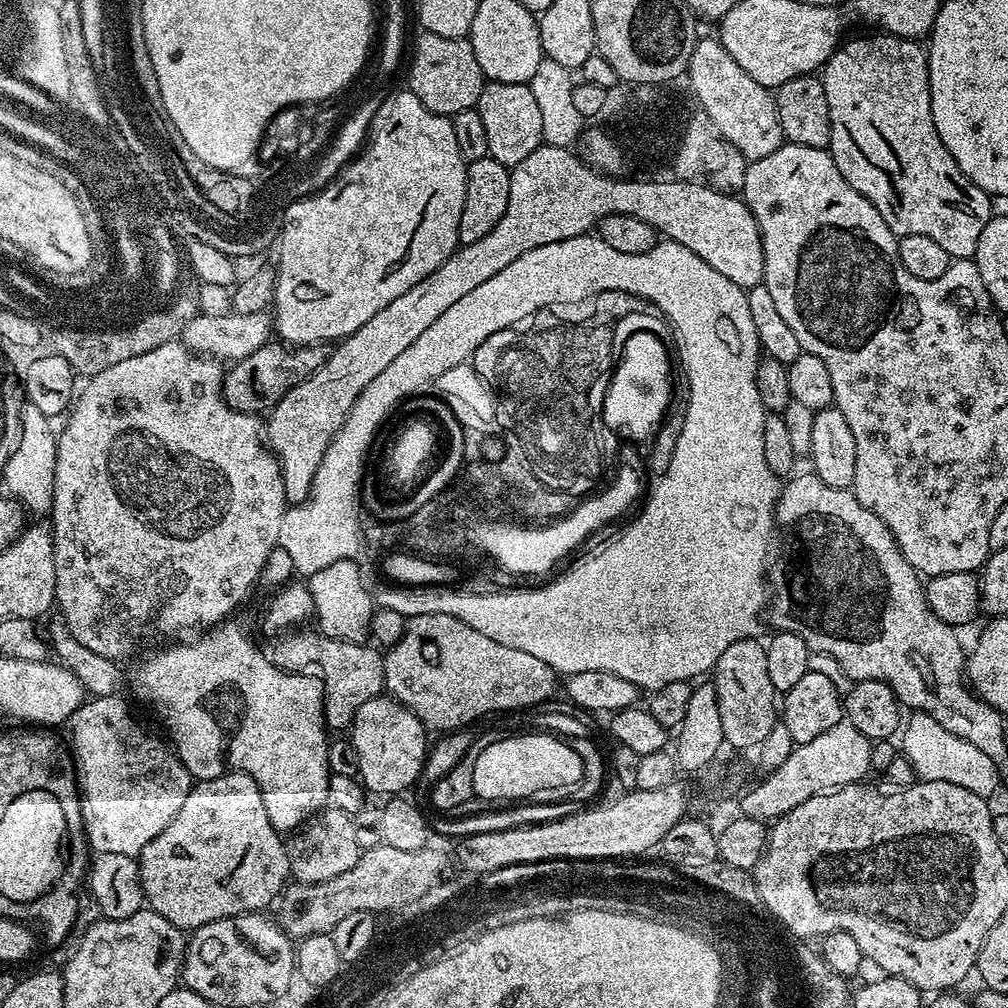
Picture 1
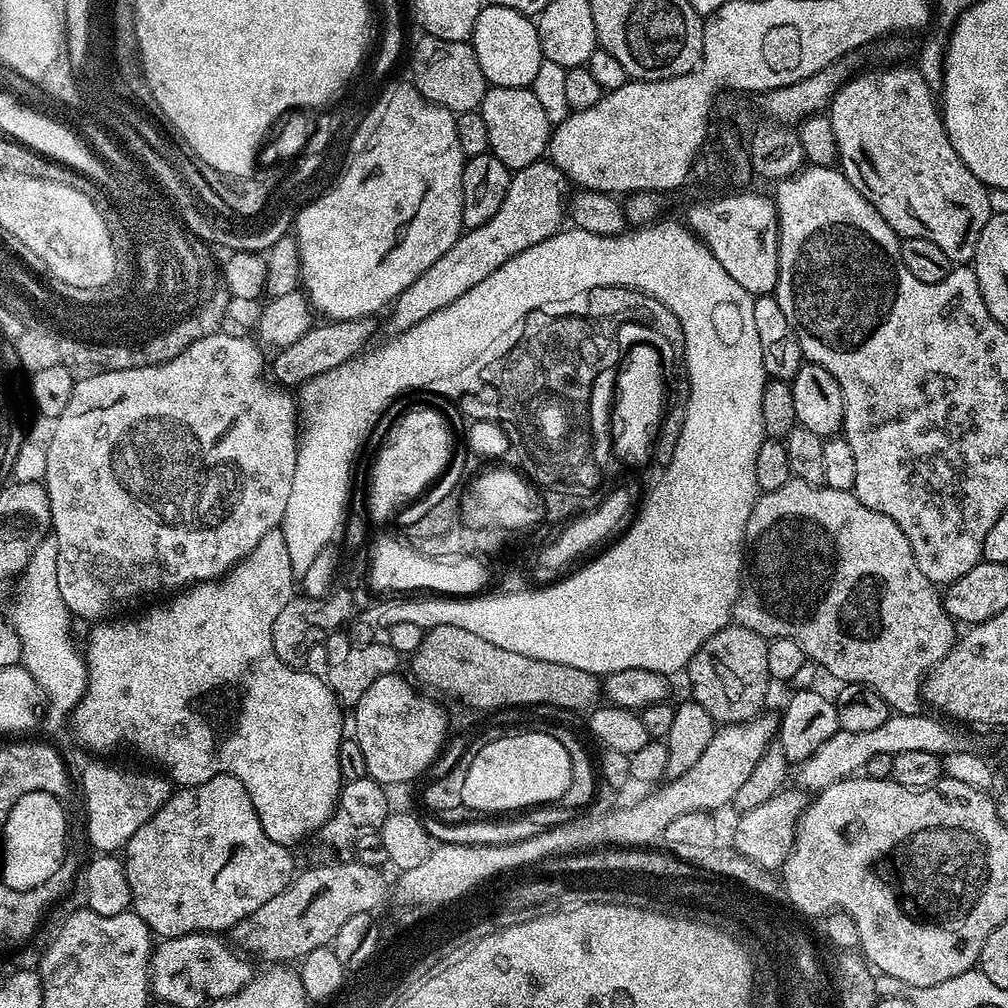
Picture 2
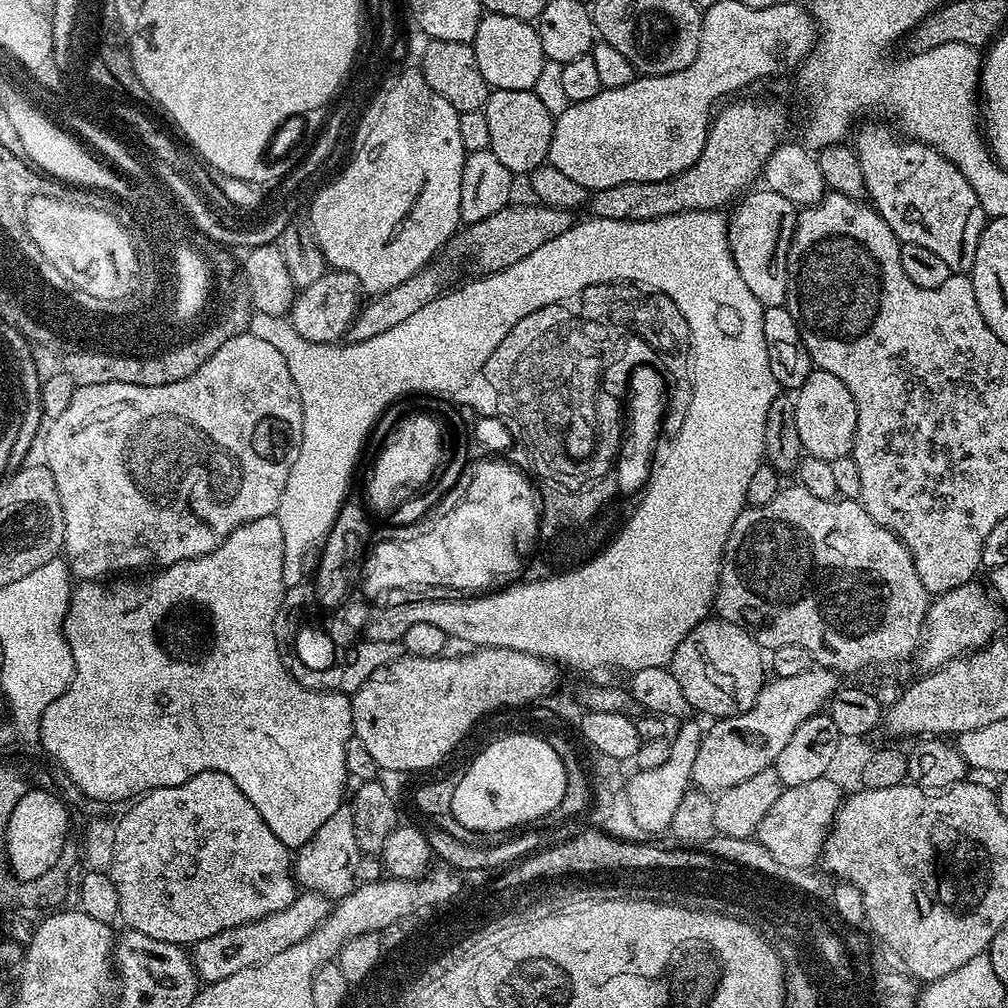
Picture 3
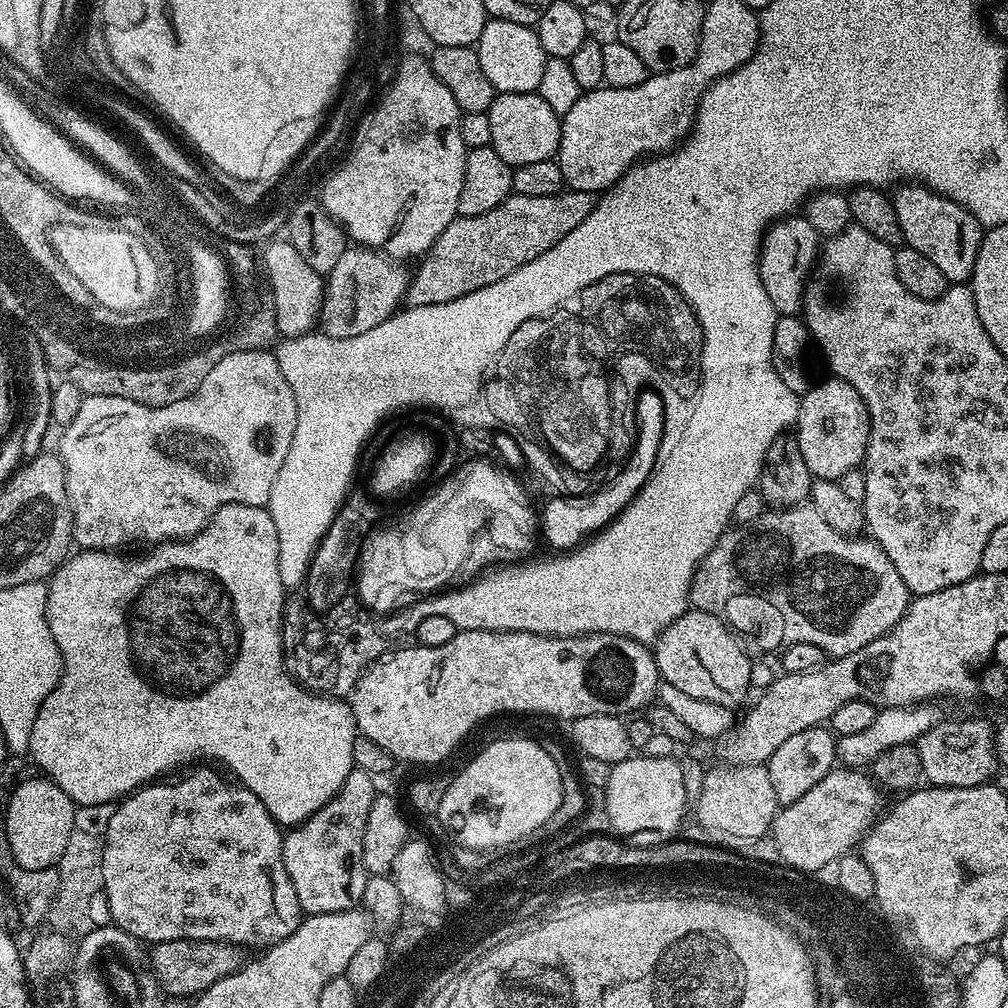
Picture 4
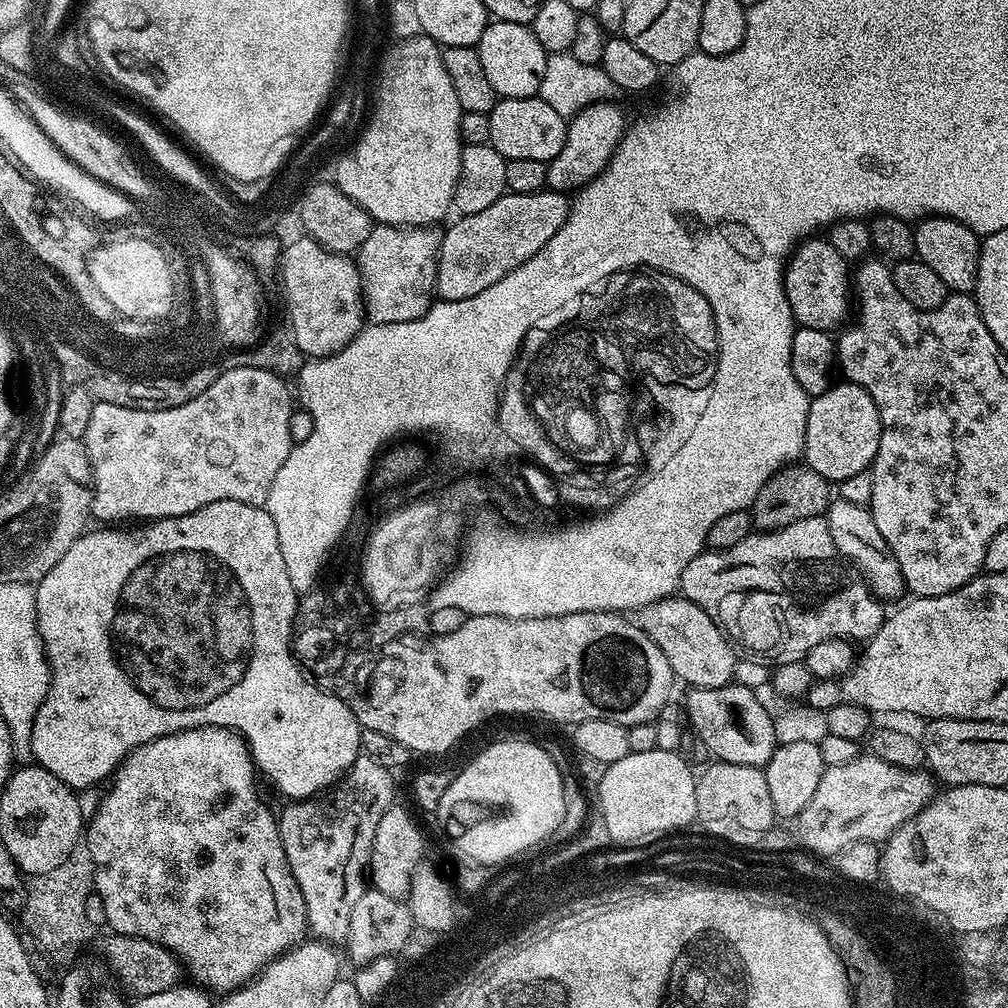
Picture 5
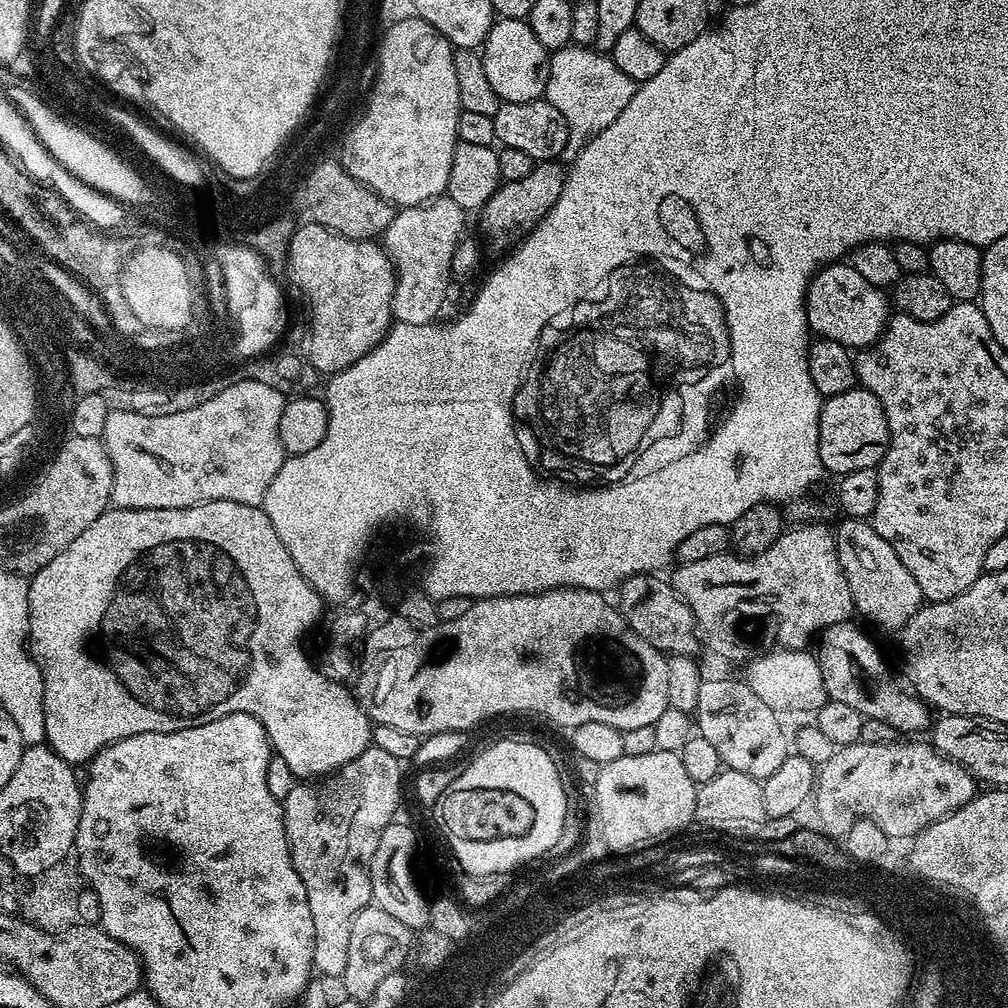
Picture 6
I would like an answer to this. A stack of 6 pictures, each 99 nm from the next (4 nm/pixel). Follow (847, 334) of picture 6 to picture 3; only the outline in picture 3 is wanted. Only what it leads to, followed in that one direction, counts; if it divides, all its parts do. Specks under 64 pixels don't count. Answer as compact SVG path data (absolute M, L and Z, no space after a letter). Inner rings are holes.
M767 190L756 191L749 191L735 205L737 208L733 210L732 216L730 212L730 250L734 264L742 274L742 282L746 282L750 294L754 294L754 298L758 298L758 302L765 308L785 306L788 298L788 255L792 237L796 234L798 208L790 202L790 198L782 198L782 194Z

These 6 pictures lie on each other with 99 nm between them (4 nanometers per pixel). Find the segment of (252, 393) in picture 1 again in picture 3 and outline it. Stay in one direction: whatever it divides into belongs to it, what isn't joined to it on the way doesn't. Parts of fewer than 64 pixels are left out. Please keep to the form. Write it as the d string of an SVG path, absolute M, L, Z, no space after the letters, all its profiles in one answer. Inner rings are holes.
M539 202L531 203L513 203L498 210L498 214L490 214L490 218L482 218L482 222L474 222L457 231L455 237L440 249L432 263L406 278L406 282L373 295L369 299L372 301L369 304L367 301L356 313L354 322L348 328L347 339L353 344L366 342L366 338L374 338L378 334L383 334L385 330L398 326L405 318L410 318L410 314L422 310L426 302L437 300L464 267L469 268L476 276L489 276L491 272L506 270L506 266L522 262L526 254L534 254L538 246L550 242L550 238L558 238L558 234L566 234L566 230L572 228L573 213L551 208Z

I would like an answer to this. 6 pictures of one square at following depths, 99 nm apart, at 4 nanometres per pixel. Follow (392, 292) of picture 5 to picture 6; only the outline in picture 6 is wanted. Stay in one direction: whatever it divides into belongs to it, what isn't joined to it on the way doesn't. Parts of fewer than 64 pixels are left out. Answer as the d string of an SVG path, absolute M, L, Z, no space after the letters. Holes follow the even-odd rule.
M445 194L418 206L400 208L384 231L382 247L396 269L392 315L399 323L422 326L439 317L436 315L448 300L448 287L454 283L454 250L465 235L464 219L464 209Z

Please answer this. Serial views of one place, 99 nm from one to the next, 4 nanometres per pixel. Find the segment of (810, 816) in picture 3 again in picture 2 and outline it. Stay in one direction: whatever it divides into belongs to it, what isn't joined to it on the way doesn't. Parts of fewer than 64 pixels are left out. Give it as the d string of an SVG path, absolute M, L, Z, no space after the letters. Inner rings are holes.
M788 786L784 791L774 794L770 802L762 802L762 806L754 806L754 810L749 812L740 812L740 821L732 832L735 855L744 856L750 862L769 870L783 869L784 860L796 841L796 828L800 825L800 816L809 803L810 796L807 791Z

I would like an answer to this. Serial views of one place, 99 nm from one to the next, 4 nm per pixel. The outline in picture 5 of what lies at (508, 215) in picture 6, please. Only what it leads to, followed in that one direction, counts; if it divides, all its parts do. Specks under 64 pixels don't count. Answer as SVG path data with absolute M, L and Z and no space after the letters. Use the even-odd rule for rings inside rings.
M616 102L591 104L568 120L568 133L562 150L548 164L547 187L554 192L575 193L584 188L612 161L612 156L626 131L624 112Z

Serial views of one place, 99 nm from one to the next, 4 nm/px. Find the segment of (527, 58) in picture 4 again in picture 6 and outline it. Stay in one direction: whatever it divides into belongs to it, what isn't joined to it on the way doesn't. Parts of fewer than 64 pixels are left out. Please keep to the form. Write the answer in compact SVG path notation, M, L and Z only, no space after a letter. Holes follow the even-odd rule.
M497 19L484 40L482 55L490 86L494 86L494 94L498 94L503 103L530 102L543 97L550 52L534 38L534 30L530 30L527 20Z

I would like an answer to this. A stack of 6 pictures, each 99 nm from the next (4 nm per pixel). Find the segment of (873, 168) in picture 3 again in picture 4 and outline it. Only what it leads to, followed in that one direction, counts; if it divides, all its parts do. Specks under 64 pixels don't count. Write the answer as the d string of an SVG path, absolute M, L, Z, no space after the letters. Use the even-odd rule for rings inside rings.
M919 182L901 183L892 196L892 205L898 214L898 226L902 226L907 247L918 250L918 254L926 254L926 258L946 274L949 285L960 286L971 281L980 249L982 225L968 208Z

